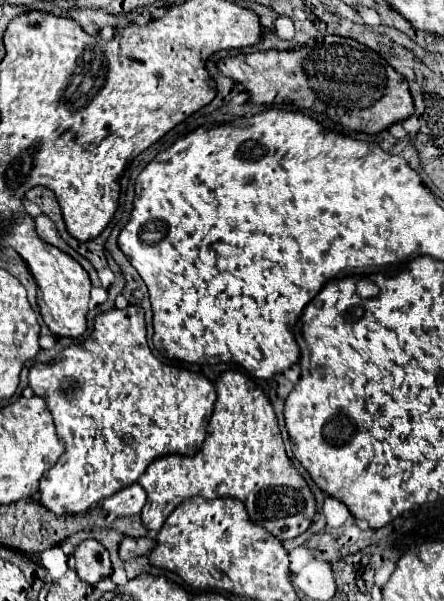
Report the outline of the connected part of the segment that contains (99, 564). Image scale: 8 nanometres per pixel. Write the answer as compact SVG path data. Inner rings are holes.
M94 539L82 541L72 553L72 559L78 577L90 585L96 585L112 573L112 563L106 547Z

